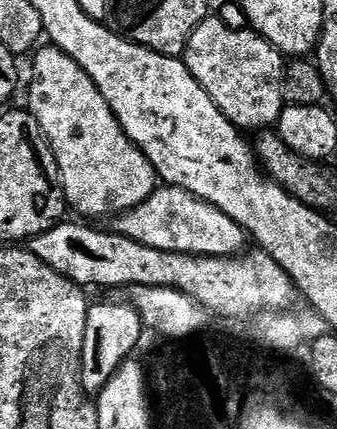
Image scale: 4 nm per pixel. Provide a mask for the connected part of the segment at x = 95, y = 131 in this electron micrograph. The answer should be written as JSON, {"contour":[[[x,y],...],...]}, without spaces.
{"contour":[[[43,46],[34,53],[35,77],[31,80],[31,105],[29,111],[37,118],[41,130],[47,136],[55,161],[59,167],[59,179],[68,205],[71,204],[83,216],[113,216],[128,213],[138,204],[144,204],[155,193],[157,177],[155,167],[145,154],[127,137],[119,125],[109,102],[97,90],[93,78],[69,58],[60,48]]]}

